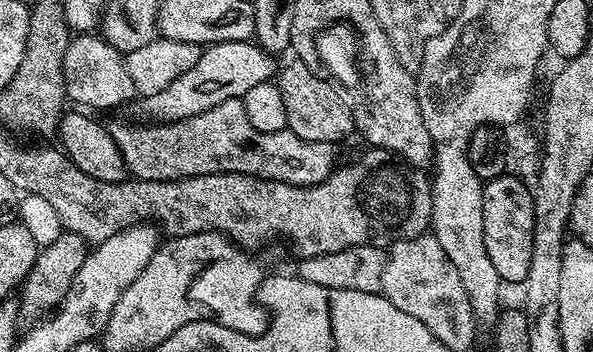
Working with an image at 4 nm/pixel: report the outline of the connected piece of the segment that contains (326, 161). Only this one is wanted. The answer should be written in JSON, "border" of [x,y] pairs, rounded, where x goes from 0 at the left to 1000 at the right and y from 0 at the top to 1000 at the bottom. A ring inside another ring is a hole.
{"border":[[[405,276],[383,281],[376,293],[356,304],[356,315],[342,315],[336,327],[322,327],[315,338],[231,352],[238,355],[223,355],[218,344],[191,344],[187,349],[182,347],[180,364],[187,395],[194,395],[201,429],[207,440],[207,463],[211,466],[212,483],[234,514],[300,514],[305,503],[334,503],[336,497],[349,497],[351,491],[408,491],[410,497],[423,497],[437,509],[491,520],[492,526],[536,526],[538,520],[545,520],[545,509],[556,503],[562,483],[570,477],[572,469],[572,455],[568,457],[570,415],[563,406],[524,406],[523,401],[513,401],[511,395],[504,395],[504,384],[497,384],[484,361],[470,372],[437,372],[432,366],[432,361],[417,341],[417,315],[410,304]]]}

